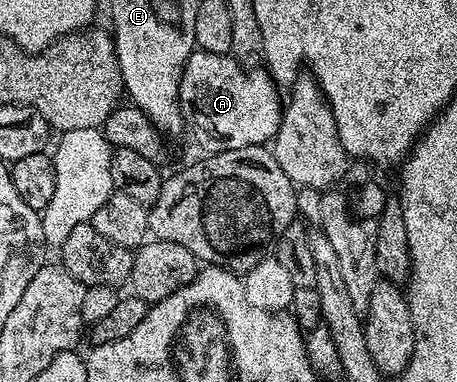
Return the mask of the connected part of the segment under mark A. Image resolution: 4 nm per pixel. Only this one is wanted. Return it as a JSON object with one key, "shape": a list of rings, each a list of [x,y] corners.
{"shape":[[[199,49],[192,52],[186,61],[182,81],[180,82],[180,111],[184,114],[184,122],[208,139],[208,151],[229,151],[230,149],[246,149],[259,147],[276,138],[280,116],[282,114],[282,91],[276,86],[267,70],[243,71],[231,54],[219,55],[206,53]]]}

